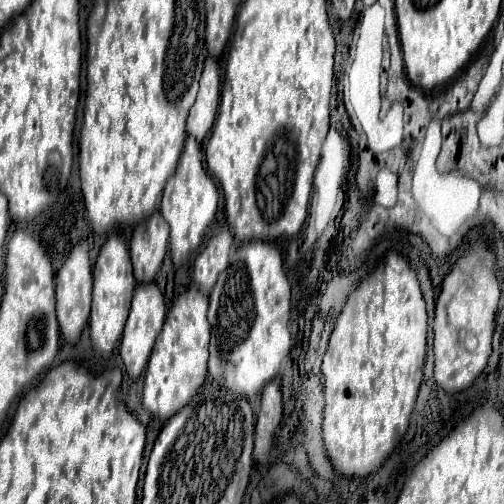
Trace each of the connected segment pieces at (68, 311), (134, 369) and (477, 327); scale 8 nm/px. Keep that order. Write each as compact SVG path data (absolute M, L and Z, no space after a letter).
M79 243L71 251L71 255L67 257L67 261L63 263L63 267L59 269L59 273L55 277L55 285L57 285L57 319L59 319L59 327L61 327L63 337L71 343L79 341L81 331L89 321L91 283L93 283L93 275L91 275L91 261L89 261L89 253L87 253L87 245Z
M149 283L149 287L137 285L135 287L135 293L133 293L131 313L129 313L129 319L125 323L125 333L123 333L121 347L119 347L129 379L137 379L145 371L147 361L149 361L149 355L151 355L151 349L155 345L155 339L157 339L157 335L163 329L165 315L167 315L167 307L165 307L165 299L163 299L159 287L155 283Z
M475 241L467 253L463 253L451 273L445 277L441 295L435 303L435 381L441 389L447 393L459 393L473 385L473 381L481 375L481 371L487 365L487 359L491 355L491 339L495 329L495 311L499 305L499 281L495 277L495 253L487 249L485 241Z

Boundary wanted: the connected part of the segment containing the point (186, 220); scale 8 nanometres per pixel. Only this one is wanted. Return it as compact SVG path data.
M187 137L177 173L167 181L159 209L161 217L169 223L169 249L171 249L171 259L177 267L187 263L187 259L203 243L203 237L215 219L217 203L219 203L219 191L213 179L203 169L203 149L193 137Z

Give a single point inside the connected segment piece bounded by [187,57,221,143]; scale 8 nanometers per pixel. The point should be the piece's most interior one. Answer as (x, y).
(202, 116)

